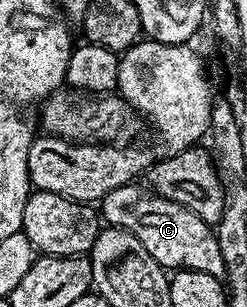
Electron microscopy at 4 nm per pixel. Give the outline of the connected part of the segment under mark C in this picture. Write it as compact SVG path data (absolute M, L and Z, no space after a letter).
M131 182L118 189L110 189L110 193L99 200L98 211L103 222L107 226L121 227L134 233L134 237L142 241L146 253L150 253L150 257L154 257L154 261L158 261L162 268L201 271L223 280L225 274L222 249L218 249L218 237L213 224L202 221L202 217L174 201L159 198L151 190L136 186L140 185Z

